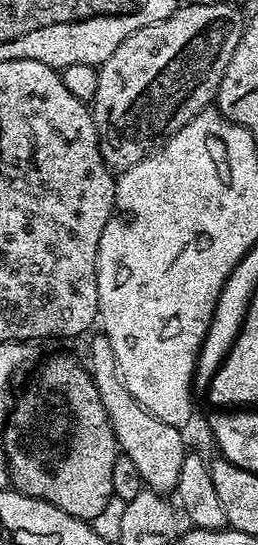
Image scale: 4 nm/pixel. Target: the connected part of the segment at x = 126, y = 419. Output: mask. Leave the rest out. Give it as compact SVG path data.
M102 334L95 335L90 337L92 340L87 348L86 363L89 365L93 386L97 386L101 406L105 406L107 423L111 425L120 453L128 456L133 466L137 466L144 485L150 491L160 494L174 493L177 474L181 474L181 462L185 455L184 433L178 428L169 426L169 422L161 422L161 418L153 418L153 414L149 414L149 410L145 410L145 406L141 406L141 402L137 402L137 398L129 394L125 382L121 382L119 377L117 362L113 358L113 346L109 346L109 338Z

